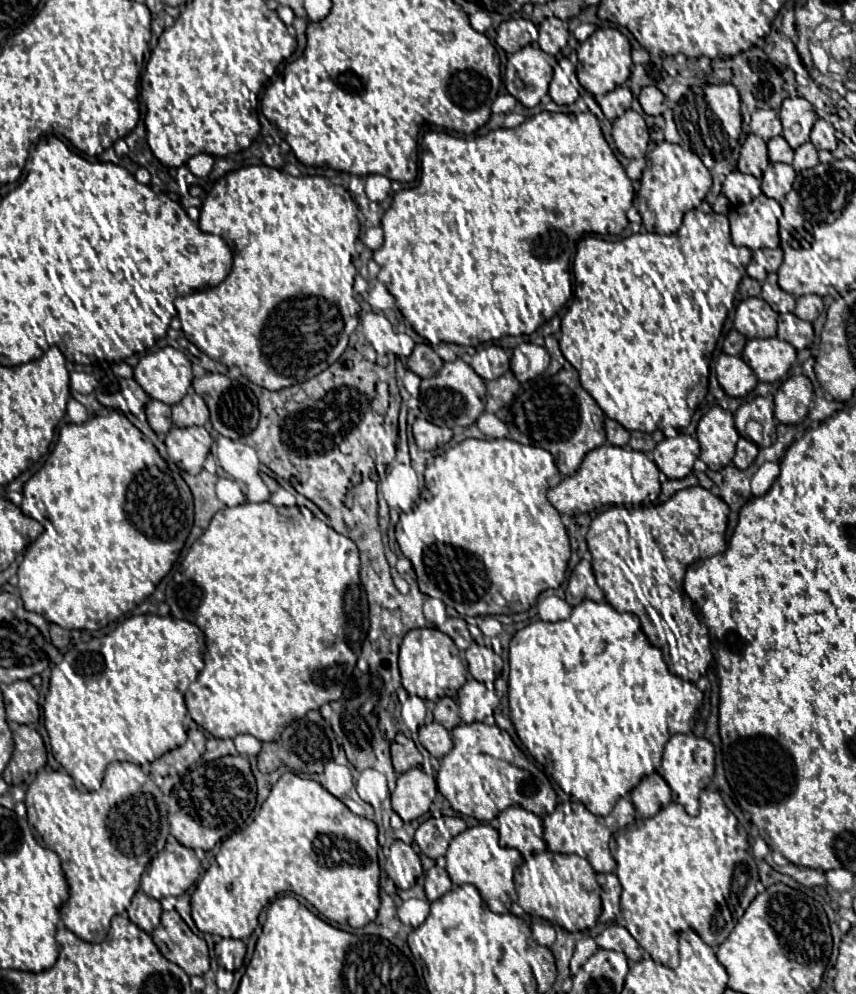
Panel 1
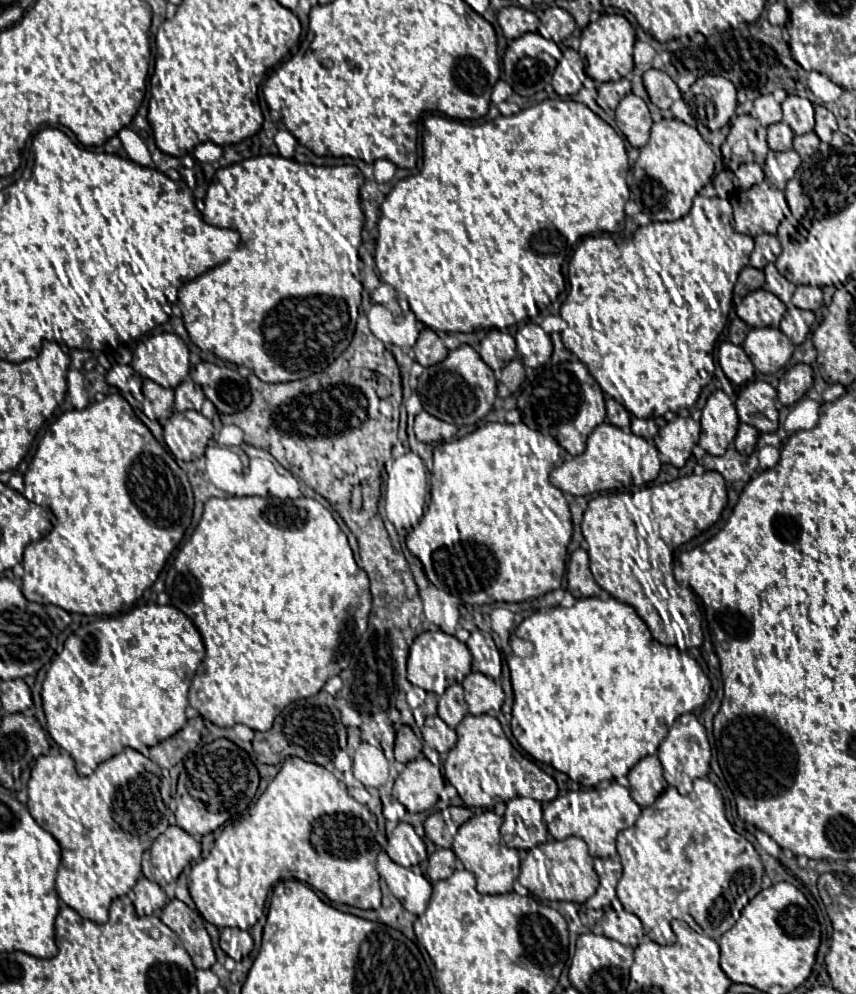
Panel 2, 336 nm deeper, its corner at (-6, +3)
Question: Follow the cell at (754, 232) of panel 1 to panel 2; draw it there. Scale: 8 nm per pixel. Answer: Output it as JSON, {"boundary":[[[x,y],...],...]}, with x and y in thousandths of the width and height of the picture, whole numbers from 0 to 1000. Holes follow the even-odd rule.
{"boundary":[[[900,182],[864,192],[857,202],[857,230],[876,238],[890,234],[904,236],[909,224],[916,220],[907,194],[909,190]]]}

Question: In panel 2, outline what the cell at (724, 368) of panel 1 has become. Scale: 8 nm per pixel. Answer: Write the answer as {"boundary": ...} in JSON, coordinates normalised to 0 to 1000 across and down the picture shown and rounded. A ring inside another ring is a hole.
{"boundary":[[[853,343],[841,347],[839,365],[857,387],[869,387],[881,379],[881,369],[879,369],[874,357],[869,355],[869,351],[864,347],[857,347]]]}

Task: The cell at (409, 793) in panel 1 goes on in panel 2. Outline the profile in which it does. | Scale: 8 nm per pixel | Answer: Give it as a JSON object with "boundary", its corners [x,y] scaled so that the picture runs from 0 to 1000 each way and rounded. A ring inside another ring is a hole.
{"boundary":[[[498,762],[474,768],[474,774],[460,786],[460,802],[479,816],[493,818],[509,810],[512,800],[520,791],[514,772],[505,770]]]}

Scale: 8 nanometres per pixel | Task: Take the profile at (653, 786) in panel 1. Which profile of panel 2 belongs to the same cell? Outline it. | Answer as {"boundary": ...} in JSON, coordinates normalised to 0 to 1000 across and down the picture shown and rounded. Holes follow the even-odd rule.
{"boundary":[[[757,760],[748,764],[734,778],[736,786],[736,798],[738,804],[748,812],[757,812],[766,806],[766,802],[780,792],[776,780],[773,780],[773,770],[766,760]]]}

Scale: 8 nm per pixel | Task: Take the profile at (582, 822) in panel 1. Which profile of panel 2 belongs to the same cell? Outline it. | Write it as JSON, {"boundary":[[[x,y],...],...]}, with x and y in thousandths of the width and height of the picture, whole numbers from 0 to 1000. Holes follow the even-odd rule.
{"boundary":[[[720,786],[706,788],[687,796],[666,796],[652,800],[636,810],[636,826],[647,844],[678,842],[685,846],[692,862],[717,862],[720,860],[720,840],[722,836],[738,832],[748,820],[745,808],[736,802],[736,796]]]}

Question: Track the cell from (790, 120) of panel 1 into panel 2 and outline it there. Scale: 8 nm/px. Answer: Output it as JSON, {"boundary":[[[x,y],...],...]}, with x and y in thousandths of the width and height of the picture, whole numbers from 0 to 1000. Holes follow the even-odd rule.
{"boundary":[[[921,96],[914,102],[916,112],[916,124],[923,126],[923,130],[930,136],[939,136],[951,130],[951,108],[944,100],[937,100],[932,96]]]}

